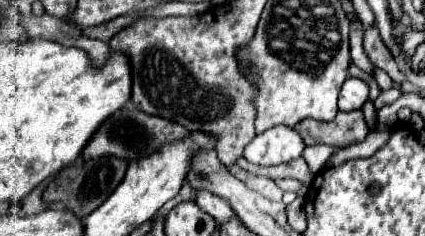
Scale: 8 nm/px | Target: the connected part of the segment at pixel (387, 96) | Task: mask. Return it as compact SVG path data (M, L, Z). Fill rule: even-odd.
M391 88L389 90L383 90L378 98L375 100L375 109L379 111L381 107L389 103L396 101L402 93L397 88Z

